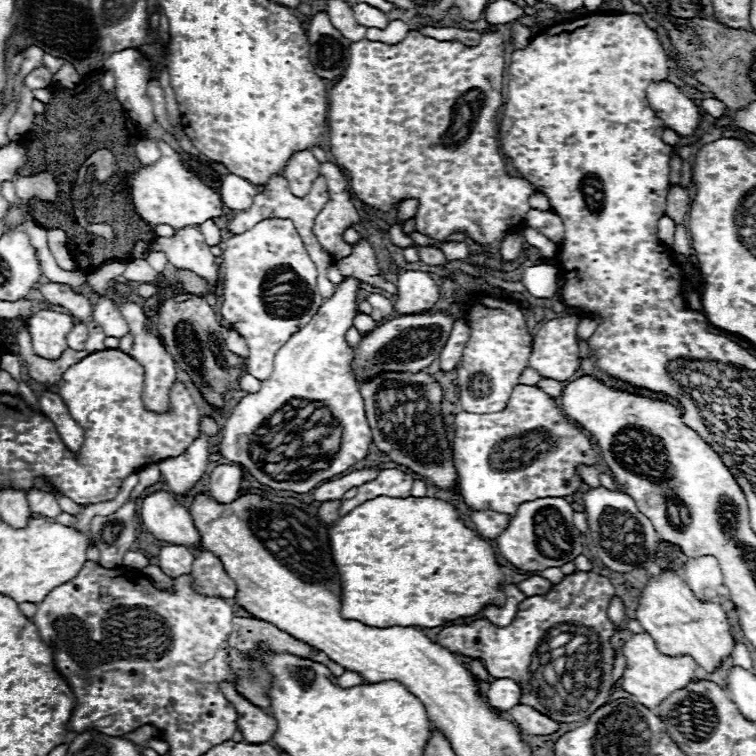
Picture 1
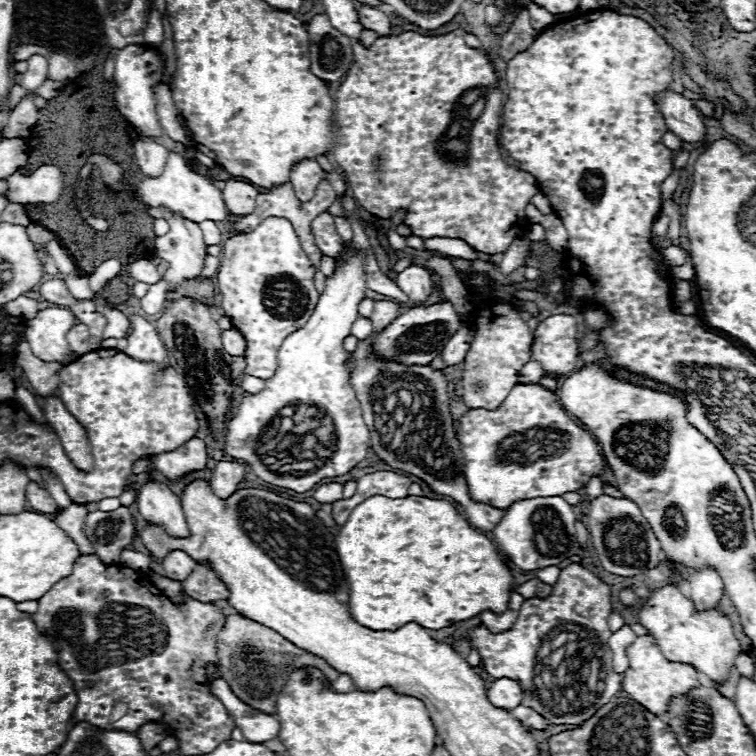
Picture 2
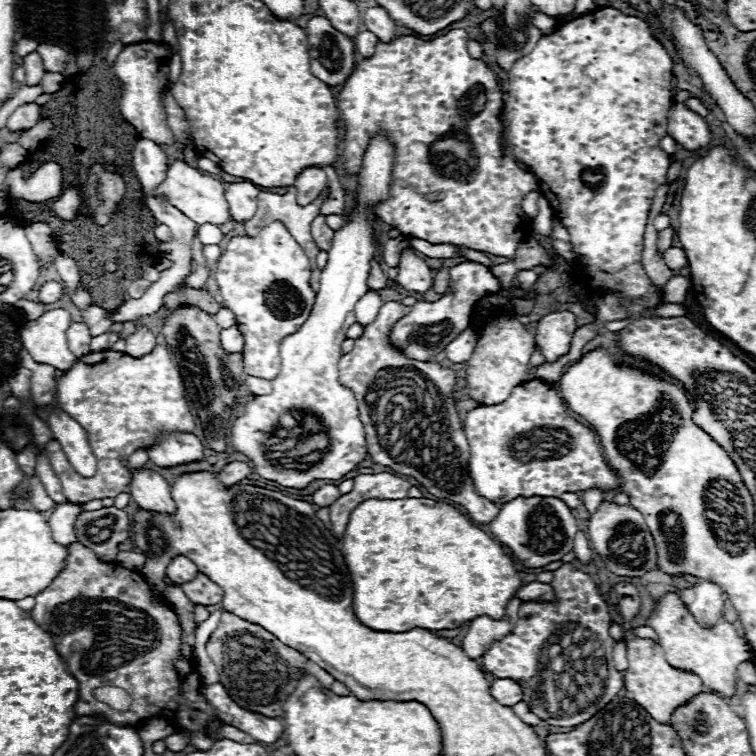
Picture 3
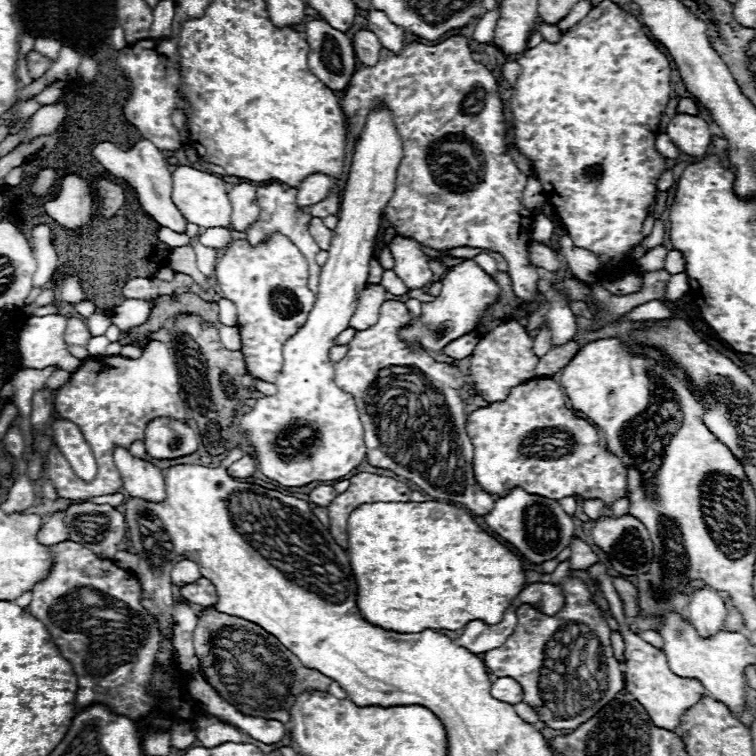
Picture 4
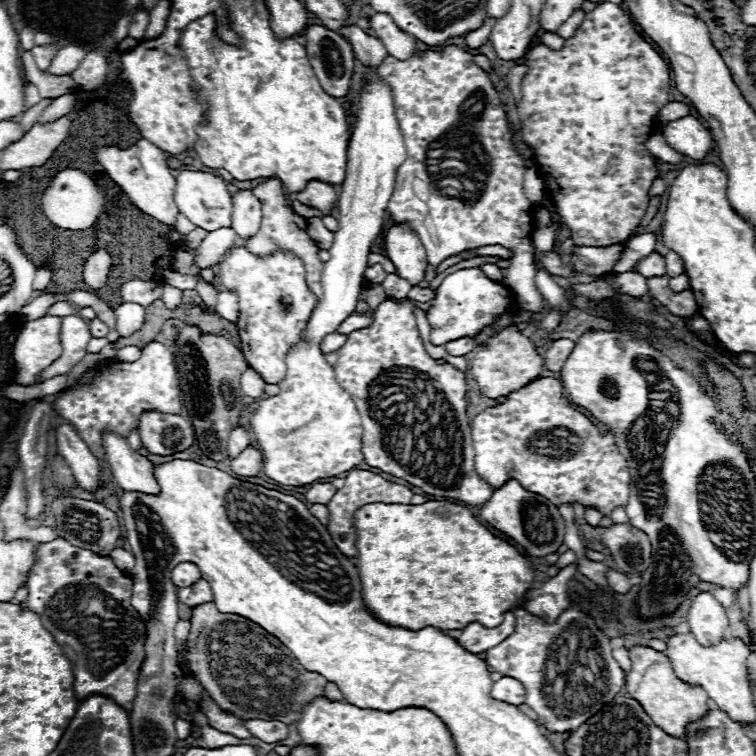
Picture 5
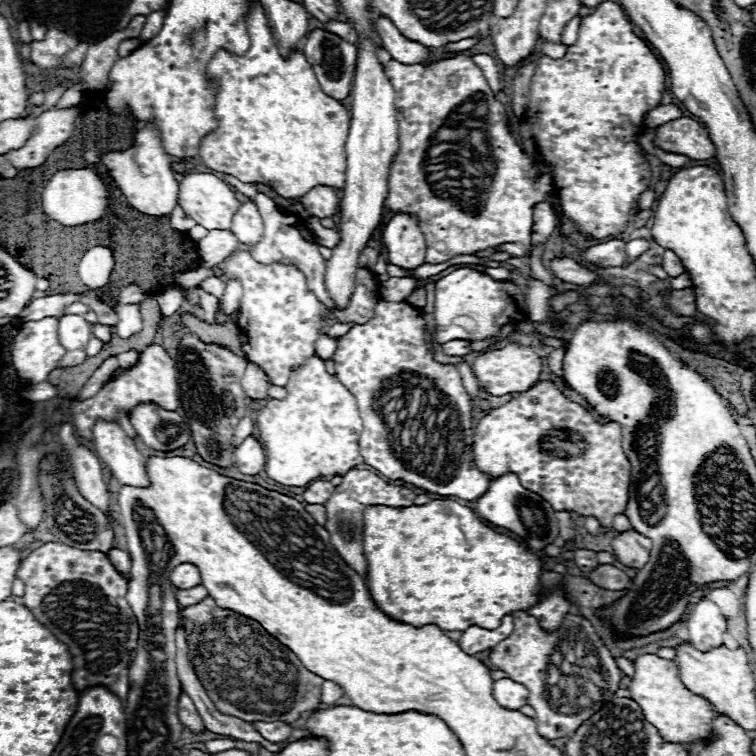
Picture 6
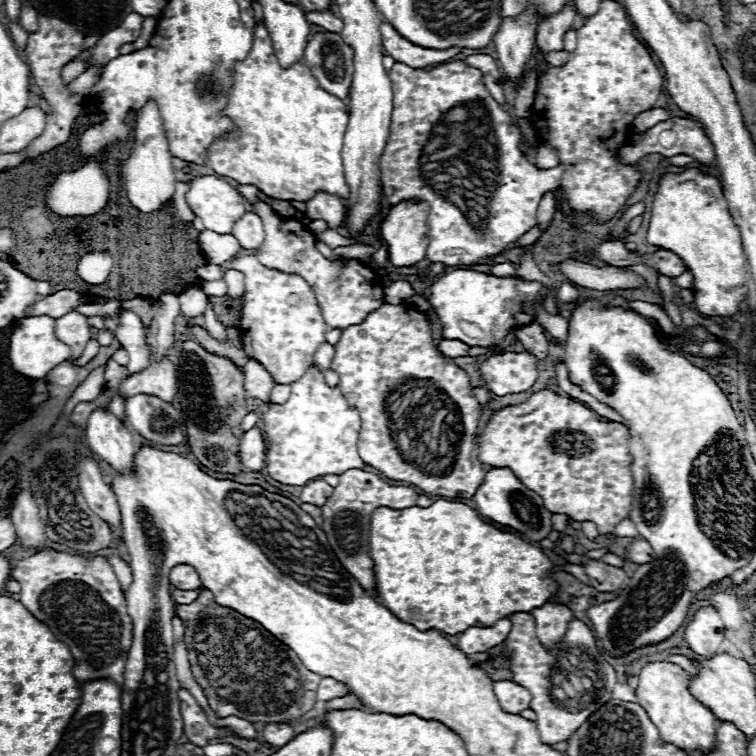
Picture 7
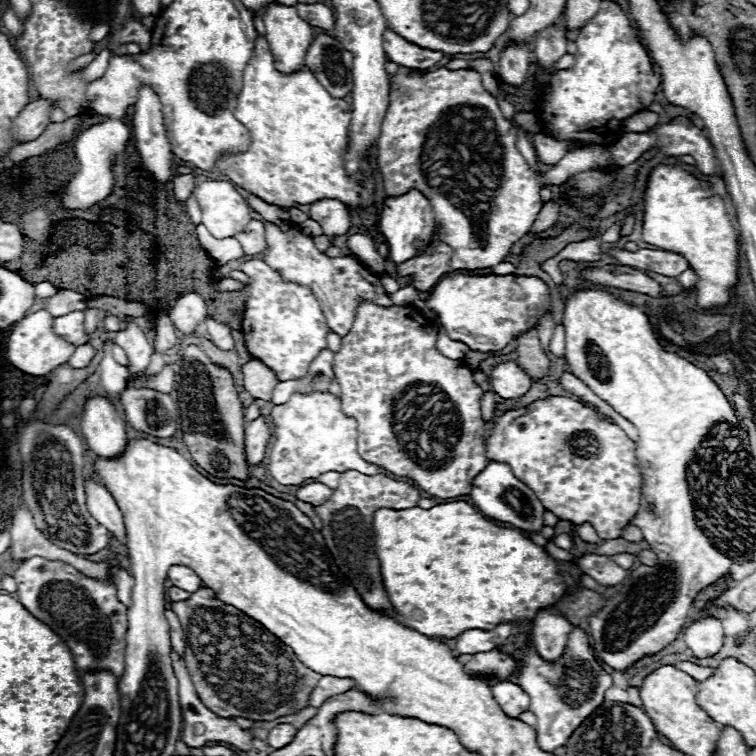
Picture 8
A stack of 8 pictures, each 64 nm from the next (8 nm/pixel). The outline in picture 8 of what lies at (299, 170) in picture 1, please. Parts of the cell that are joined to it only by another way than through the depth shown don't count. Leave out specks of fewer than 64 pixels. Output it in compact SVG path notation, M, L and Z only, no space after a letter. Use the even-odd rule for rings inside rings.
M316 200L310 204L308 216L322 224L326 236L342 236L350 230L350 212L340 200Z

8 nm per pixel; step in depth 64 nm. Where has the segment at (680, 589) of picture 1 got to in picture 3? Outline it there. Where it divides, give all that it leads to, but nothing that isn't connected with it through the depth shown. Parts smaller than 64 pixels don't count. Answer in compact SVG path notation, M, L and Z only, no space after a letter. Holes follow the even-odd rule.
M666 592L660 602L654 606L652 614L648 616L648 626L656 630L658 634L658 644L664 648L666 660L680 668L680 670L690 670L702 678L706 688L714 694L720 696L732 696L736 688L736 678L738 678L738 664L744 660L752 658L752 648L746 640L742 640L734 626L726 620L720 620L714 626L700 626L682 598L674 592Z

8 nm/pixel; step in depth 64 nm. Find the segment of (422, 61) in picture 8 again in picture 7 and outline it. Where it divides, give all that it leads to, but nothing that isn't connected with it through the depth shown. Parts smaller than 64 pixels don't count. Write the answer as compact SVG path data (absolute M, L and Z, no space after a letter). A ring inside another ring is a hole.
M384 22L380 24L380 36L382 36L382 48L388 56L392 56L396 62L402 62L412 68L426 68L430 64L440 64L450 58L454 58L462 48L446 48L446 50L432 50L422 48L418 44L412 44L410 40L402 38L392 24Z

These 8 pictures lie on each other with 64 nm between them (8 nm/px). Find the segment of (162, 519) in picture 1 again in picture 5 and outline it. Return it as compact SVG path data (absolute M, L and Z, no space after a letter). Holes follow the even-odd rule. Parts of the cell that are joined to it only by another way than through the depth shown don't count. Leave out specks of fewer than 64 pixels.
M104 434L104 448L116 484L126 492L160 494L160 486L154 478L154 464L132 452L126 438L116 434Z

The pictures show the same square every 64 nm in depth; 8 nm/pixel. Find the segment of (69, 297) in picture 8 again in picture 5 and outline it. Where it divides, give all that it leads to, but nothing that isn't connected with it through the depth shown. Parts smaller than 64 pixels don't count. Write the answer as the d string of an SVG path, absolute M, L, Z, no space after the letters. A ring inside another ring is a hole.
M42 294L42 296L36 296L32 302L28 302L20 314L24 314L28 320L34 320L34 318L40 318L46 314L46 308L50 308L52 304L56 302L54 294Z

